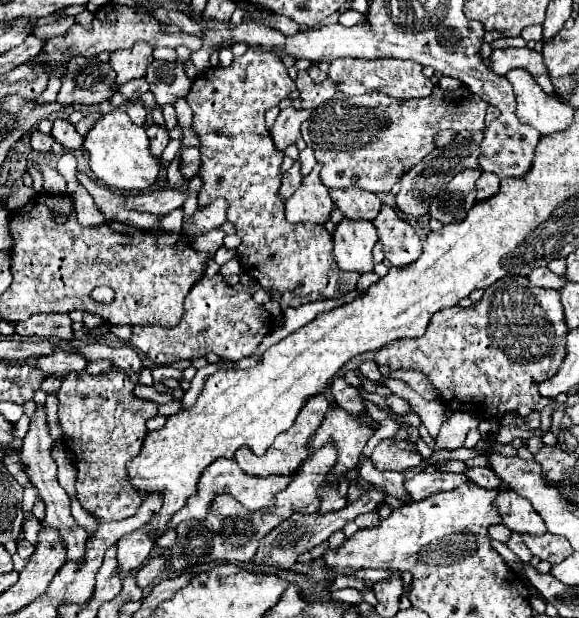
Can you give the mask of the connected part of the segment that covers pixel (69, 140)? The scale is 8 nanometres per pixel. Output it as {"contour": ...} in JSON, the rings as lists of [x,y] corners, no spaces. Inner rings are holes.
{"contour":[[[56,119],[56,121],[54,121],[52,137],[54,137],[64,149],[82,149],[82,145],[84,145],[84,137],[78,135],[78,131],[74,129],[74,125],[68,123],[66,119]]]}

